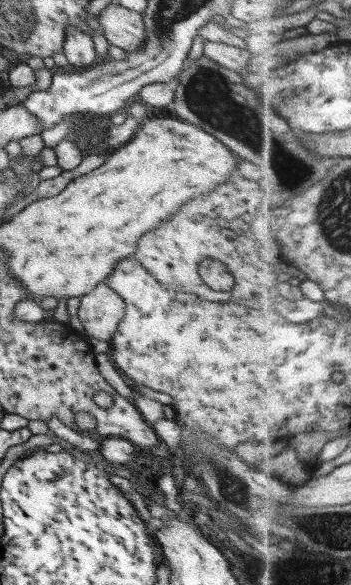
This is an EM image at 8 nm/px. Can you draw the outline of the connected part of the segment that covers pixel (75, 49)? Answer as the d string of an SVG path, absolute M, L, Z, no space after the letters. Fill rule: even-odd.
M72 25L67 26L63 52L73 69L89 68L98 58L92 37Z

